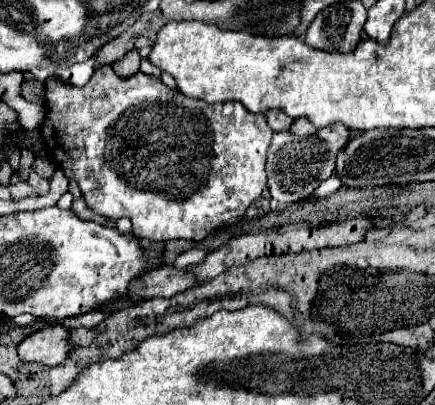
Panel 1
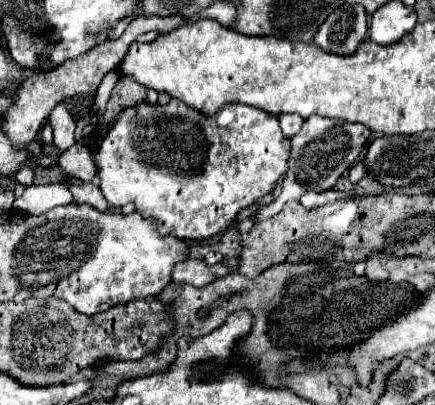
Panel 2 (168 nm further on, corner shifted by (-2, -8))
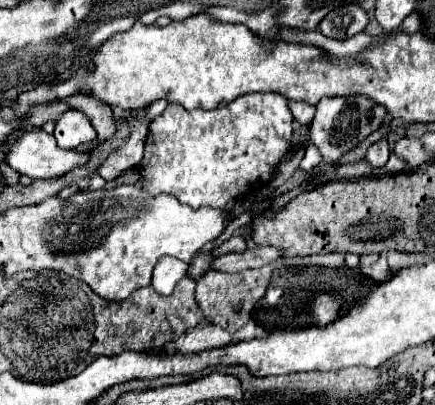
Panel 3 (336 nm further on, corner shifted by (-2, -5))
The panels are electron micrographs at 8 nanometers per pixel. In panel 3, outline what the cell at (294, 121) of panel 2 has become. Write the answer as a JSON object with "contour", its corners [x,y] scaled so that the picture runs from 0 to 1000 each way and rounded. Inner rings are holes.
{"contour":[[[664,249],[664,274],[674,284],[674,294],[692,309],[710,309],[710,299],[720,294],[724,264],[720,259],[701,259],[701,249]]]}

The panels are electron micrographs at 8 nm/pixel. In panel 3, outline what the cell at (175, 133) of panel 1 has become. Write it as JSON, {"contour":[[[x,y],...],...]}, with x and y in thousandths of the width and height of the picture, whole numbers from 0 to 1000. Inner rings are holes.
{"contour":[[[577,230],[531,254],[526,294],[499,289],[499,274],[430,274],[389,254],[343,309],[333,383],[315,407],[324,467],[352,486],[384,477],[444,516],[517,516],[531,491],[614,462],[651,393],[678,378],[660,254],[637,230]]]}

